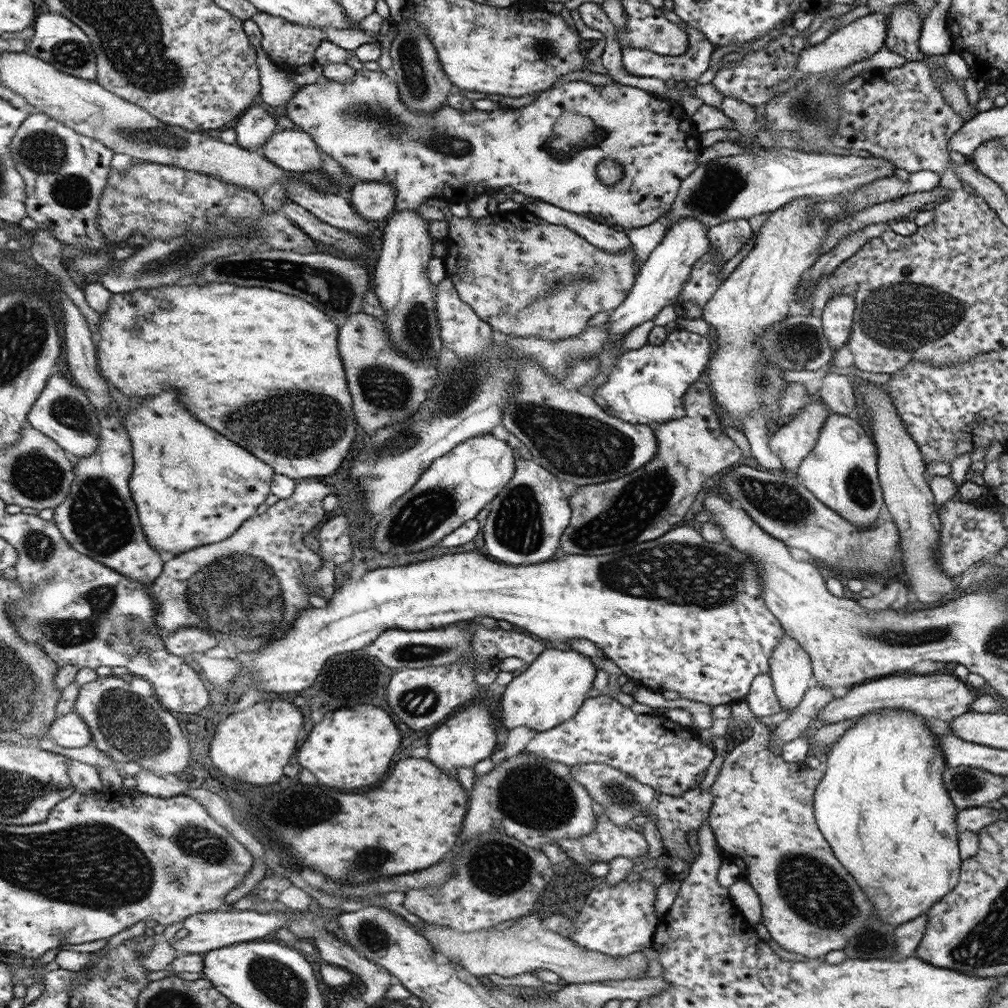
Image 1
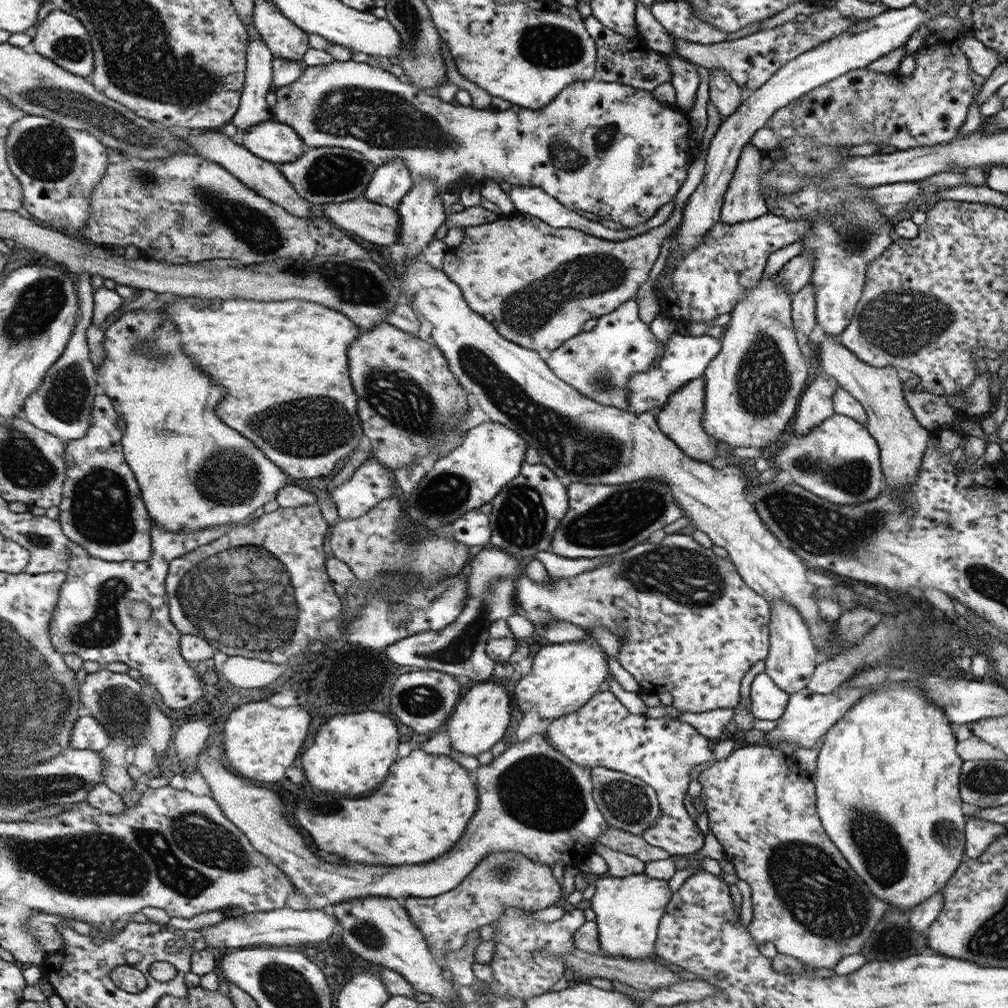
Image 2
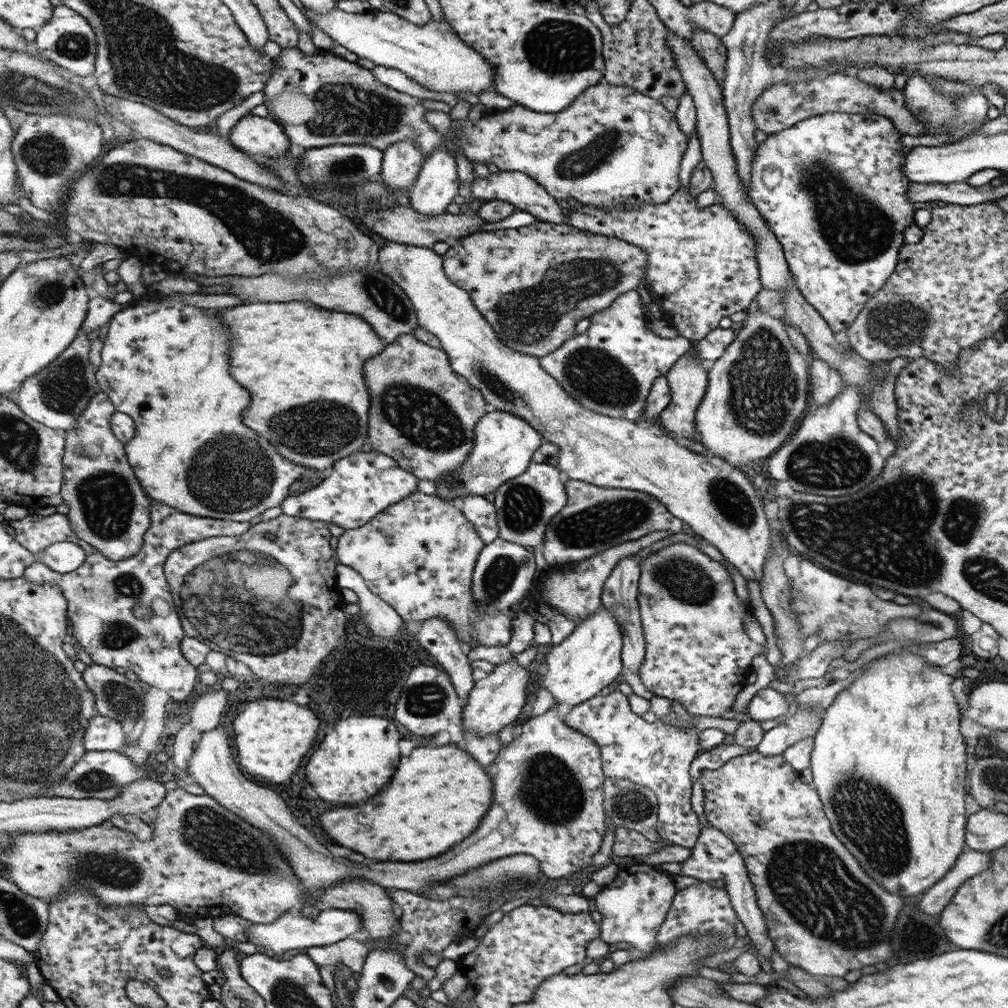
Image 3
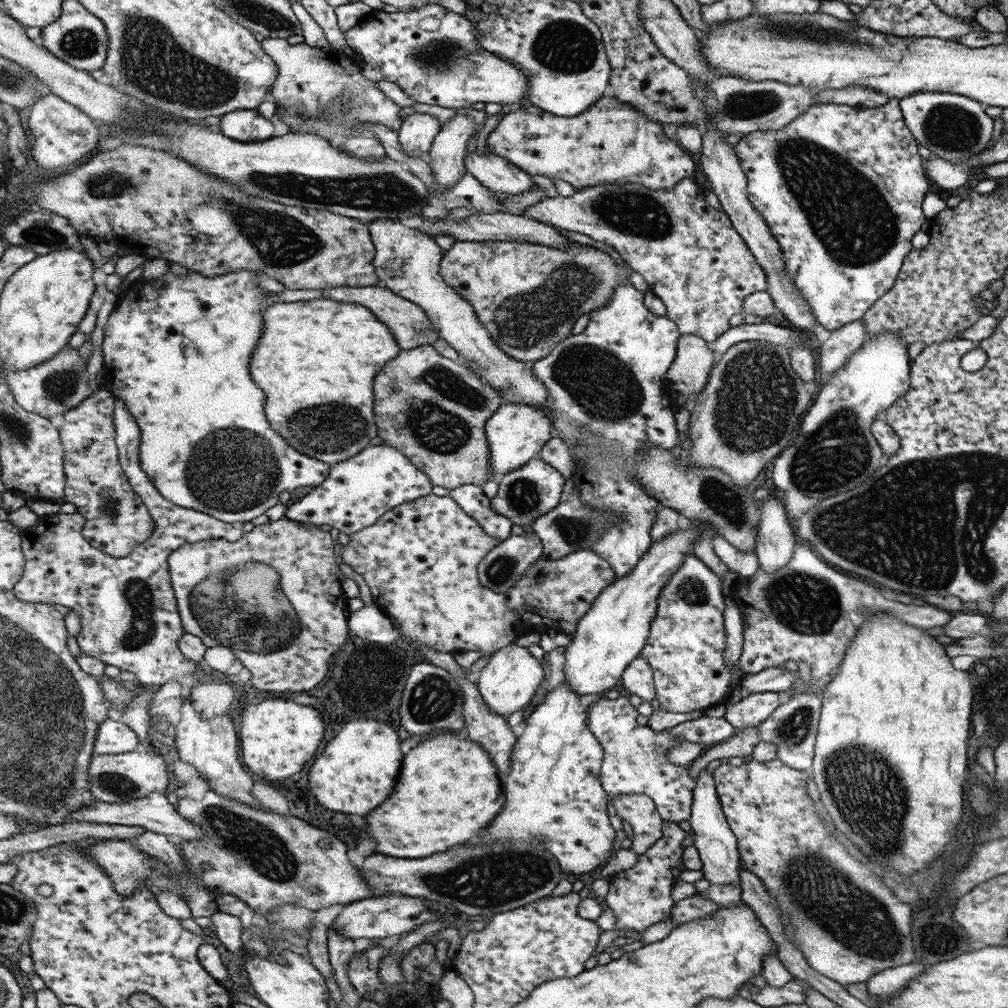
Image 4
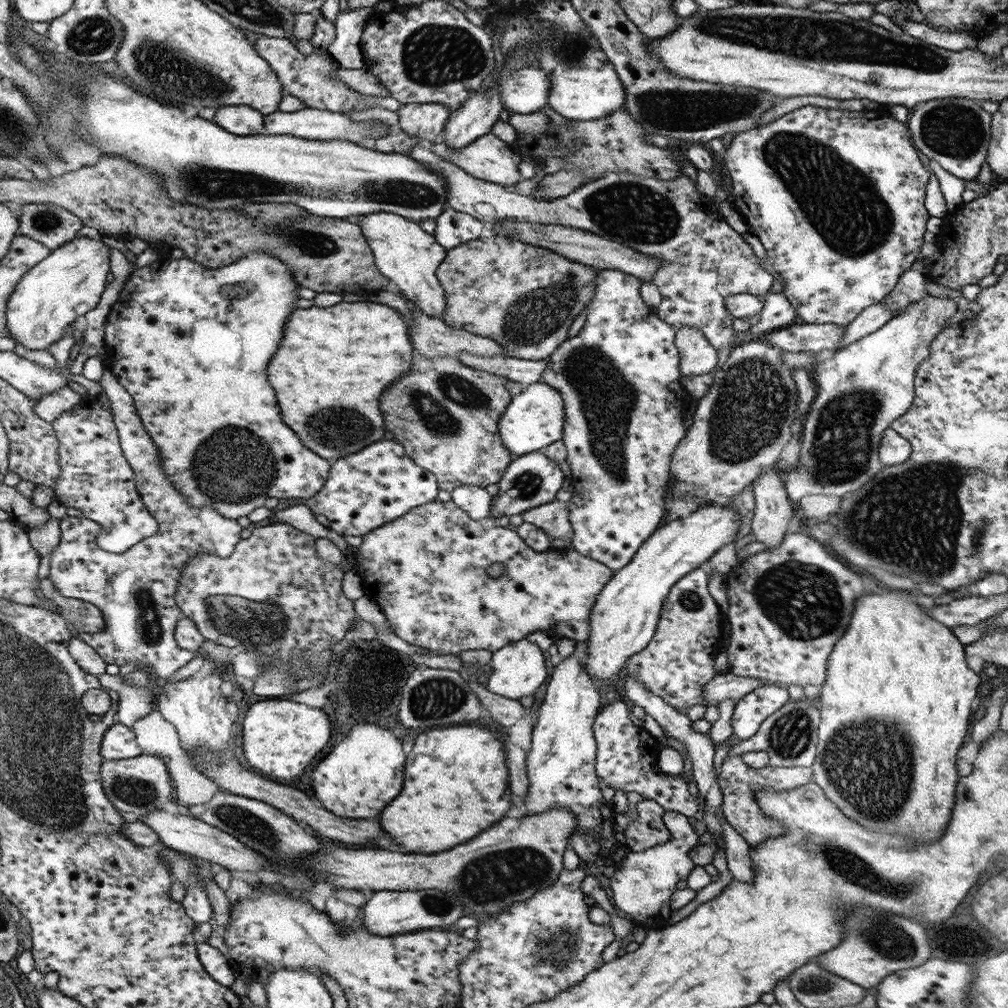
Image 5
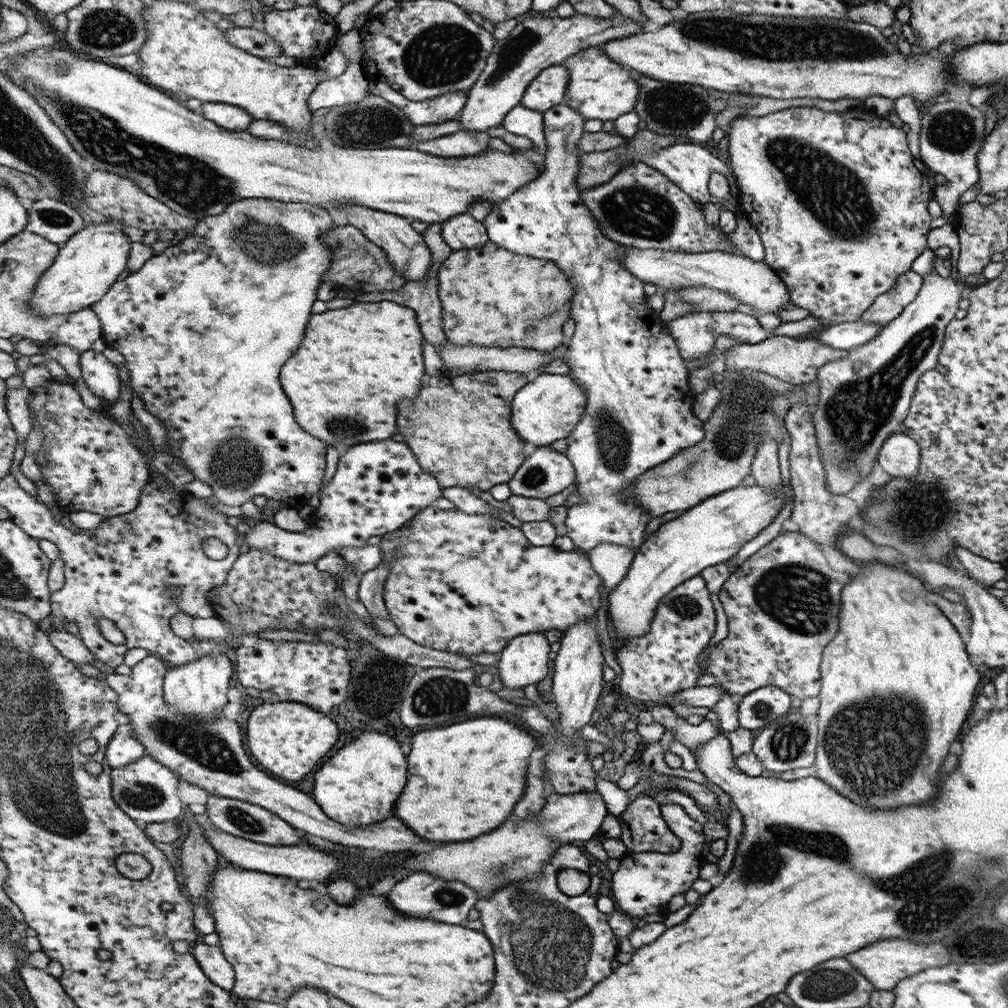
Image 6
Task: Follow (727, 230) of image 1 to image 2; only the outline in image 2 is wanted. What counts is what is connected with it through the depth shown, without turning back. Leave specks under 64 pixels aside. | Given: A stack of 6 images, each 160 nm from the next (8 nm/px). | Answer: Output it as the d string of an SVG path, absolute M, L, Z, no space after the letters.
M750 142L744 145L721 209L721 220L728 226L768 213L768 203L762 200L758 192L760 165L763 161L759 148Z

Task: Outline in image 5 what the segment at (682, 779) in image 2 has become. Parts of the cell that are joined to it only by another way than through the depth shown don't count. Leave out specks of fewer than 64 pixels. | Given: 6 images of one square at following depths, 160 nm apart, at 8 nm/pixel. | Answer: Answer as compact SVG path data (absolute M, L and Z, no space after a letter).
M611 701L598 715L594 723L598 741L597 772L606 784L616 792L636 792L642 799L654 800L665 811L674 811L690 818L698 812L698 802L686 786L681 775L666 774L660 770L657 756L663 746L648 731L634 726L630 720L630 708L622 701Z

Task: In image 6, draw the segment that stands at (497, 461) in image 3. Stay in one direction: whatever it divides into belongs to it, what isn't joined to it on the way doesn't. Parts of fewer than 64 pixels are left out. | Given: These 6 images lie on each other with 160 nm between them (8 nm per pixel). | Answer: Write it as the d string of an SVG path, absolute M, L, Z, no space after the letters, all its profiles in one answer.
M542 373L530 379L513 398L511 419L526 446L551 446L565 439L581 422L587 404L587 392L570 375Z

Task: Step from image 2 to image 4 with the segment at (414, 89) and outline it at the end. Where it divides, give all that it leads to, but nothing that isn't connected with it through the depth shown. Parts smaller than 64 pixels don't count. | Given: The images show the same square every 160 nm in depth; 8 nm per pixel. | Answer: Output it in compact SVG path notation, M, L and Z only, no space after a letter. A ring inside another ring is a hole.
M265 38L261 41L261 45L265 52L276 61L278 68L277 80L268 98L278 104L278 113L282 120L293 129L293 132L315 133L336 143L346 140L350 134L360 135L359 132L363 131L362 124L364 123L383 124L399 132L404 122L404 116L398 115L402 108L386 97L378 89L376 82L366 79L362 75L362 69L354 65L344 51L334 48L315 49L305 42L292 45L287 39L277 38ZM607 93L582 115L556 116L544 109L530 106L503 115L499 125L489 134L487 146L498 156L506 157L510 164L530 176L541 175L554 181L568 182L576 191L600 184L642 184L648 190L668 190L685 178L695 178L699 171L696 159L688 153L680 141L666 137L663 125L650 120L644 112L632 104L620 101Z

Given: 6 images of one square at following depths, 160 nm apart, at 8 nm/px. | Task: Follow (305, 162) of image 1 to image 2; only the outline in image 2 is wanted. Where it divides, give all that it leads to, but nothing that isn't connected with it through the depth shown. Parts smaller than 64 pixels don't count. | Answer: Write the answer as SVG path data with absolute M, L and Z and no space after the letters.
M274 119L247 128L241 145L258 158L279 165L299 159L306 150L296 129Z

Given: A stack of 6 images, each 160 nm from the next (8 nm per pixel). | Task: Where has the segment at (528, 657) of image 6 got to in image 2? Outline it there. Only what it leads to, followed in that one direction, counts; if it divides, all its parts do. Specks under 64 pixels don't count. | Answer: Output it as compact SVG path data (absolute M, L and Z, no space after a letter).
M493 679L478 683L463 694L462 702L458 703L454 715L450 717L450 723L446 725L450 736L451 747L468 756L477 757L481 752L490 751L496 742L502 740L510 724L510 712L512 712L512 698L506 692L502 684L496 684Z

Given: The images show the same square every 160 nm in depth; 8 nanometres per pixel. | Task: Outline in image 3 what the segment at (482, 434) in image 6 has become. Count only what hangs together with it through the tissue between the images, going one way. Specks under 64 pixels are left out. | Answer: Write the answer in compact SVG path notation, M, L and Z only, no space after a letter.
M403 334L394 342L384 343L382 356L366 364L366 376L370 376L370 392L374 392L369 434L373 451L391 456L421 480L440 480L467 462L474 445L475 427L489 408L481 390L454 370L447 353L414 335Z

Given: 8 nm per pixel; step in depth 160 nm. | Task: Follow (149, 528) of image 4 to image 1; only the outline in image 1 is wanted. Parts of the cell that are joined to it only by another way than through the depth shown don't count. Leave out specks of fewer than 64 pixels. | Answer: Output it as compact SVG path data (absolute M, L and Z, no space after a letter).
M97 411L101 436L96 452L76 458L79 476L73 480L65 502L55 508L53 521L80 554L116 569L132 580L154 582L161 574L165 557L148 541L133 499L129 480L133 474L132 444L117 414Z

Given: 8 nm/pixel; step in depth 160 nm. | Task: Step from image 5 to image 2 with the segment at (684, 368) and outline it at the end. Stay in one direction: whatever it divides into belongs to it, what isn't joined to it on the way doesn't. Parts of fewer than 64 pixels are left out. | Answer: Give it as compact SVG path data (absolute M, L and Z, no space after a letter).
M696 377L690 382L684 383L667 398L663 408L657 411L657 423L660 425L661 431L670 436L670 440L673 440L674 444L678 445L678 448L686 452L690 458L716 465L721 463L716 451L717 447L720 450L724 445L702 428L705 391L705 380L702 380L702 377Z

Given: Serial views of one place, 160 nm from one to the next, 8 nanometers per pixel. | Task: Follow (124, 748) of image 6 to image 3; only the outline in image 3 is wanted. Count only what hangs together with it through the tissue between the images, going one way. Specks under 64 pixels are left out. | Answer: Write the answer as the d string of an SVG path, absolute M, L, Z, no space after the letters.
M94 716L85 732L85 748L90 751L116 751L126 743L124 726L106 716Z

